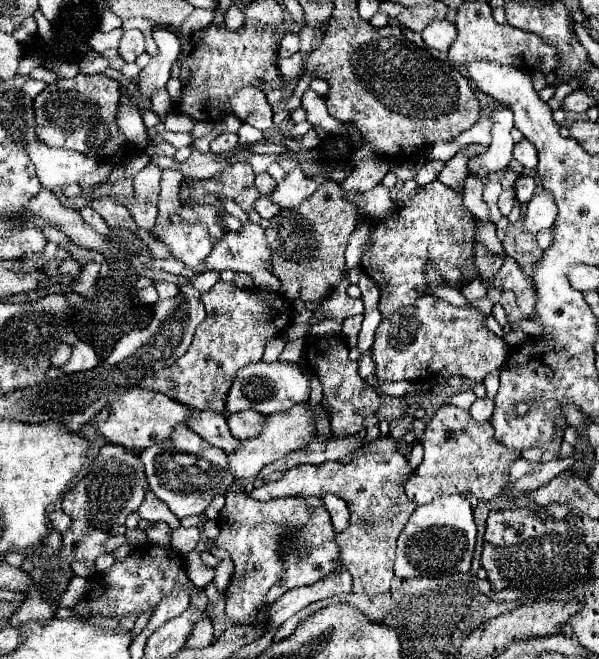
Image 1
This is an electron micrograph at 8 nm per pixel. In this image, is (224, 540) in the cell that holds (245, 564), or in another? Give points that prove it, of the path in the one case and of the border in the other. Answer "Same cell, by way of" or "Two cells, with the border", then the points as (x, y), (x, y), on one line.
Same cell, by way of (236, 552)

